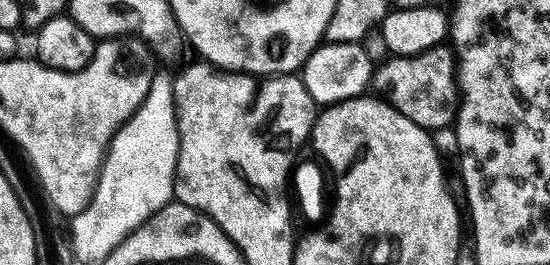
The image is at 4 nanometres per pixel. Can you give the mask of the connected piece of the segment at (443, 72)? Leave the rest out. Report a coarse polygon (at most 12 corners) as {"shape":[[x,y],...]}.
{"shape":[[445,44],[391,56],[373,88],[411,122],[455,122],[455,52]]}

